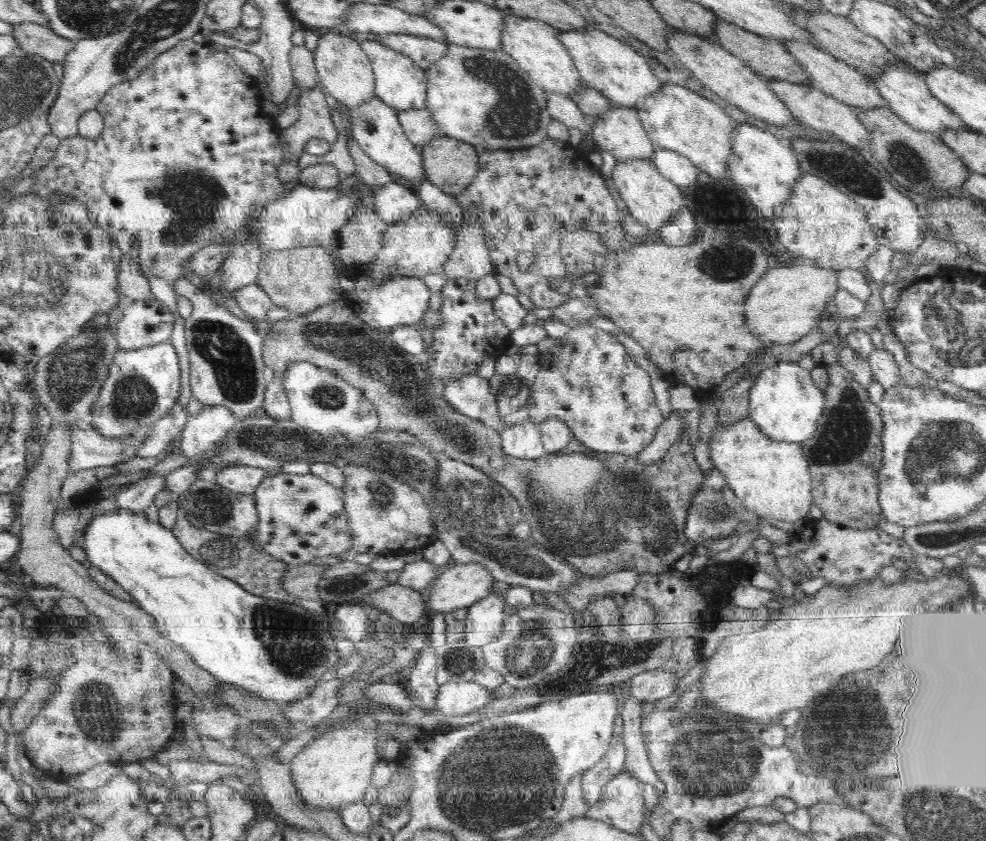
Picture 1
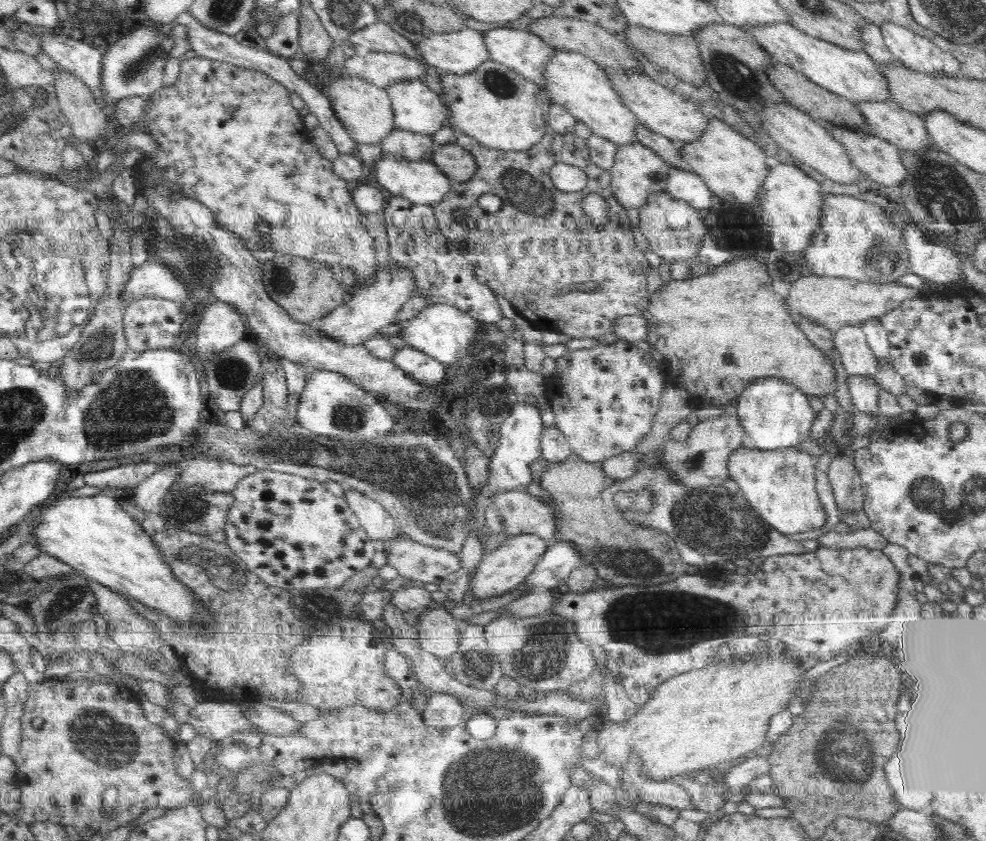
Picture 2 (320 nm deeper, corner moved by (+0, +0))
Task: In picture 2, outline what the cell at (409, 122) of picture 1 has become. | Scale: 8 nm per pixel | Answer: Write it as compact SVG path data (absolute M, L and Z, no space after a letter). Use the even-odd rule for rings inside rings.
M395 128L382 140L380 148L384 155L394 155L406 161L419 161L428 158L434 144L432 136Z

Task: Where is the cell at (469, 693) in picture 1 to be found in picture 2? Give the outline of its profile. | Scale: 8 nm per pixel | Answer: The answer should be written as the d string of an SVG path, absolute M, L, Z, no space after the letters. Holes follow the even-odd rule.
M428 693L426 708L421 713L426 726L446 730L460 724L466 707L452 694Z

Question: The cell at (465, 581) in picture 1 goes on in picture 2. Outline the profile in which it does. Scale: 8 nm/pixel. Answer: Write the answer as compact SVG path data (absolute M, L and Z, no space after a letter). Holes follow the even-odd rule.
M520 534L507 537L496 549L485 552L480 565L474 570L472 582L469 583L474 600L500 596L522 585L534 571L536 564L539 564L540 558L548 547L549 545L536 534Z

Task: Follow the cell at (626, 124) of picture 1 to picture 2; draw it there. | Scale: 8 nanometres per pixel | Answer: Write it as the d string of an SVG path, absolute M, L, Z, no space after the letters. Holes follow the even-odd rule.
M632 142L628 146L620 146L616 154L614 167L609 171L611 174L611 189L615 199L626 210L635 208L637 211L650 200L650 194L666 192L668 172L672 167L662 160L653 150L646 148L639 142Z

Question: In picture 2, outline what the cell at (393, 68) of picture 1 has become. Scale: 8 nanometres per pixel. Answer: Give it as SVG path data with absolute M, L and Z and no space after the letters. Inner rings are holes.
M420 78L399 81L385 90L391 100L394 128L428 136L442 128L445 106Z

